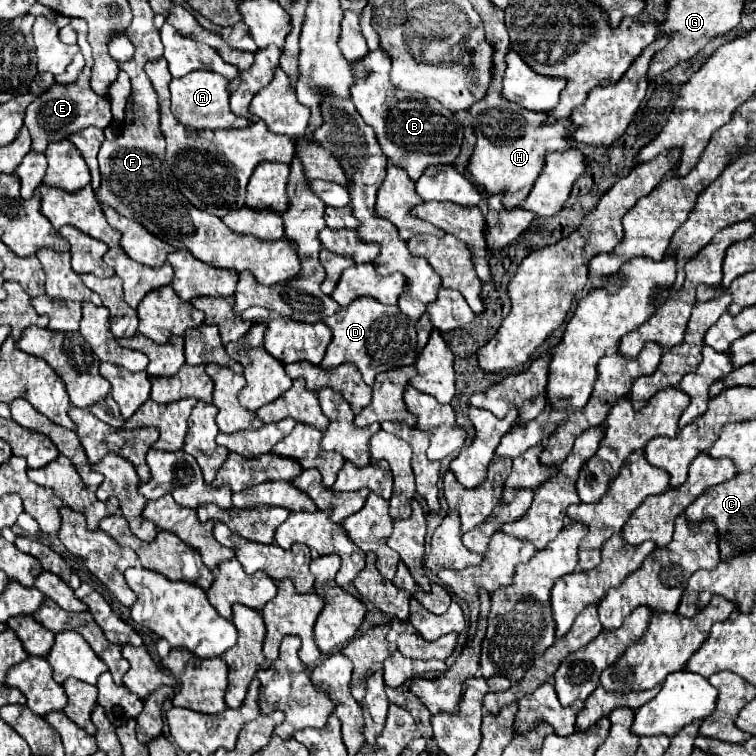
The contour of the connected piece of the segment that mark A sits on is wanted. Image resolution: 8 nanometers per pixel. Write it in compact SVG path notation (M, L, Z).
M192 71L180 79L170 81L172 93L172 113L174 117L190 127L190 129L242 129L248 127L250 121L236 117L228 105L228 79L220 77L212 71Z

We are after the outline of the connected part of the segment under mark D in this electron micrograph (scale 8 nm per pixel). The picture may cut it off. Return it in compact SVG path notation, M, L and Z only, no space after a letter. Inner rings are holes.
M358 297L352 305L338 309L332 317L326 319L326 325L332 329L332 341L326 349L322 369L330 371L342 363L354 363L366 385L374 383L374 377L382 371L414 365L416 361L416 329L408 315L400 311L396 305L380 305L372 301L372 297Z

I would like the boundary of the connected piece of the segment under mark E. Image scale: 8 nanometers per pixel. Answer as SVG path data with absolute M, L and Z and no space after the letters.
M72 19L72 29L78 33L78 45L80 45L80 51L82 55L86 57L86 65L82 69L82 73L78 75L78 79L74 83L68 83L68 85L60 85L60 83L54 83L42 97L40 101L40 107L28 107L28 121L24 123L26 129L30 131L30 137L32 137L32 151L36 153L44 153L46 151L46 145L52 143L52 141L62 141L64 137L68 137L70 133L82 129L82 127L88 127L88 125L94 125L94 127L100 127L100 129L106 129L112 121L112 115L110 115L110 101L106 97L100 97L96 95L92 89L90 89L90 67L92 67L92 55L90 55L90 45L87 41L87 23L84 19Z

